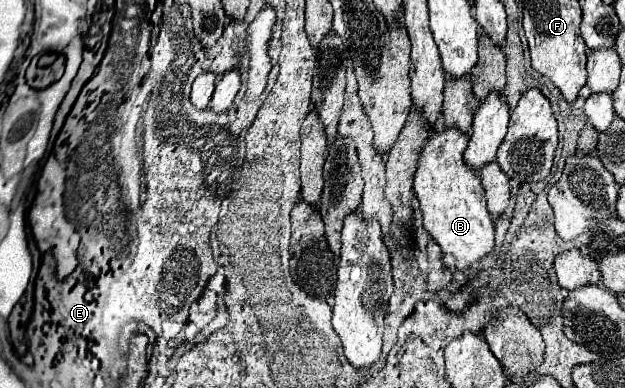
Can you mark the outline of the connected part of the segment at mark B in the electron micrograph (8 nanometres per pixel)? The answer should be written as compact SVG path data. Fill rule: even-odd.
M459 129L433 131L423 145L413 189L421 203L423 225L443 251L443 263L451 271L467 273L473 263L487 255L495 255L495 225L485 201L481 179L463 163L469 137Z

